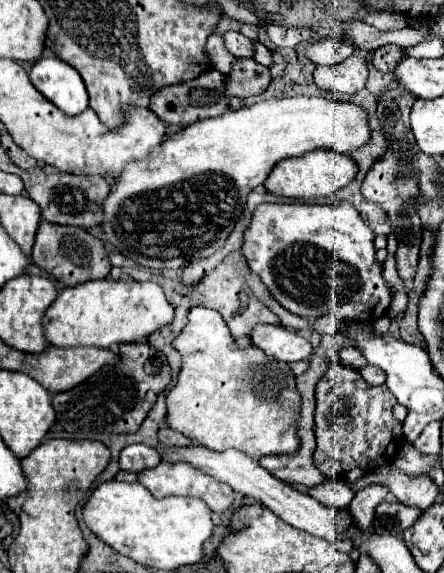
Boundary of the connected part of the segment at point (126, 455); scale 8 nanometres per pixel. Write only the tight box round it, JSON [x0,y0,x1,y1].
[119,445,161,473]

